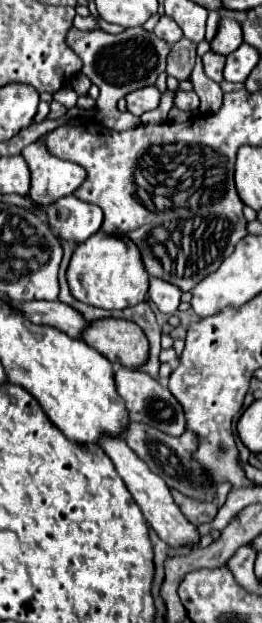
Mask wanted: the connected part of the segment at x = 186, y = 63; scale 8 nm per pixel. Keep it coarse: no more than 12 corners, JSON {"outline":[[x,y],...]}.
{"outline":[[181,39],[167,57],[167,75],[187,81],[195,67],[195,43]]}

